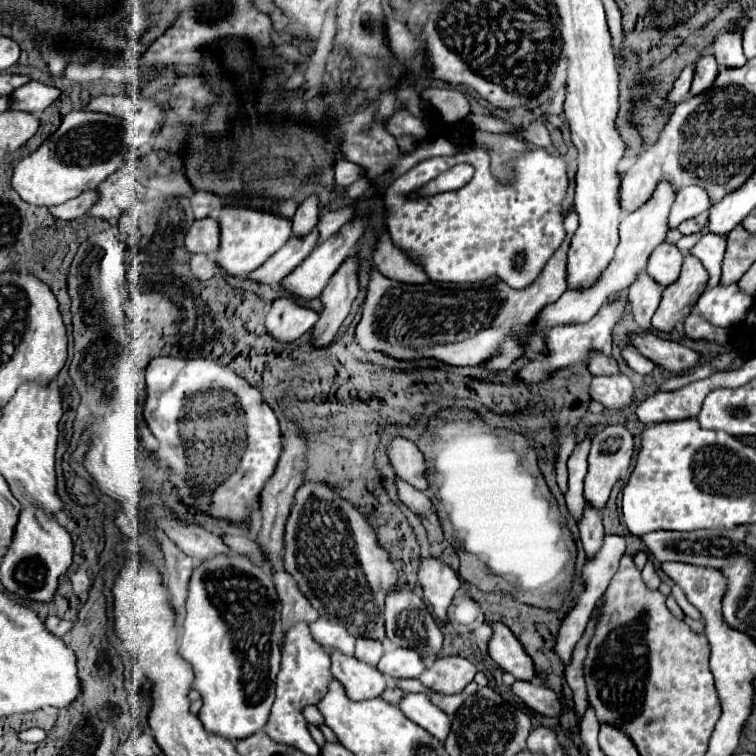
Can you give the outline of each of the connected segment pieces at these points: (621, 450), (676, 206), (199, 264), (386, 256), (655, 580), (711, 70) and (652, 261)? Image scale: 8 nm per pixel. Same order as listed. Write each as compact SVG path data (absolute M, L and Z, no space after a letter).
M605 425L595 433L589 453L589 473L585 477L585 489L583 489L583 497L585 501L589 501L589 505L593 505L593 509L601 511L605 507L609 493L615 481L619 479L621 469L629 469L631 457L633 457L633 437L623 425Z
M689 185L689 187L681 189L677 193L677 201L671 207L669 227L675 229L681 221L685 221L689 217L697 217L699 213L707 211L709 207L711 207L711 201L709 201L709 193L705 193L705 189L701 189L697 185Z
M193 255L193 259L191 259L191 271L199 279L209 279L209 277L215 275L217 263L213 259L209 259L207 255Z
M385 233L377 245L377 251L373 255L373 263L379 273L383 273L389 279L401 281L401 283L425 283L429 281L421 267L409 261L407 255L403 255L393 243L391 237Z
M651 559L647 561L645 569L641 571L641 577L643 577L643 581L645 581L651 589L659 589L659 585L661 585L661 575L659 575L659 571L657 571L657 565L655 565Z
M703 53L697 59L697 67L695 67L695 75L693 75L693 85L691 85L691 95L707 91L713 85L717 73L719 73L719 65L717 65L715 57L711 53Z
M663 241L661 245L657 245L657 249L653 249L647 263L647 273L657 283L667 287L679 277L681 263L683 263L683 253L677 249L677 245Z

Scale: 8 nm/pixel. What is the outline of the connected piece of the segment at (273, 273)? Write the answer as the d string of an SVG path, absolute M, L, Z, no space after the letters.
M315 227L305 237L291 237L285 247L281 247L273 257L269 257L259 269L249 273L251 279L259 283L279 283L289 275L315 247L319 241L319 229Z

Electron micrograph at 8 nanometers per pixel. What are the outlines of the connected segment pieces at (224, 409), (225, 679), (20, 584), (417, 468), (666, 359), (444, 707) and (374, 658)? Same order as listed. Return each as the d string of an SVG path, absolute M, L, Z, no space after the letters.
M157 357L147 367L145 419L159 441L155 453L157 465L169 467L171 481L179 489L181 501L229 521L249 519L249 515L259 509L259 493L273 475L281 455L281 429L271 407L247 381L241 381L219 361Z
M215 555L193 571L185 609L187 615L183 621L179 653L193 667L193 687L201 693L203 707L199 719L205 731L233 743L251 737L263 729L269 719L275 701L275 679L281 665L281 603L275 593L273 575L255 567L245 555Z
M23 507L17 523L17 535L1 563L3 587L31 601L49 603L53 601L59 589L59 579L69 571L71 563L73 563L73 543L69 533L57 521L47 519L47 515L41 509Z
M393 437L387 445L387 457L395 469L395 473L411 483L415 489L425 491L427 489L427 479L423 477L425 471L425 461L417 445L405 437Z
M629 333L629 343L641 355L671 373L683 373L687 369L693 369L701 359L697 351L673 341L659 339L655 333Z
M433 693L431 695L431 701L433 701L433 705L437 705L447 715L453 715L461 707L461 703L463 703L463 695L441 695L441 693Z
M359 637L357 639L357 649L355 649L355 657L359 661L365 661L367 665L377 665L377 661L381 659L383 655L383 645L379 641L373 641L373 639L363 639Z

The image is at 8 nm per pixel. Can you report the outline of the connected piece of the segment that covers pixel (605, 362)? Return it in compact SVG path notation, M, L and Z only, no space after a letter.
M589 351L589 357L587 357L587 369L591 375L611 375L611 373L619 373L619 367L617 367L617 361L603 355L603 353L593 353Z

